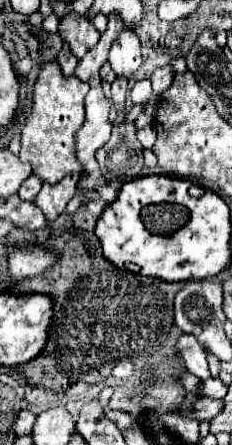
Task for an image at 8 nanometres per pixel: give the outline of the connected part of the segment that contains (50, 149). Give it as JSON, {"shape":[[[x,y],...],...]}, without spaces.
{"shape":[[[47,63],[35,83],[33,91],[33,111],[27,117],[21,135],[19,159],[31,163],[33,173],[51,185],[59,183],[69,173],[83,173],[83,165],[75,153],[75,133],[85,119],[85,95],[89,87],[75,75],[65,77],[59,63]]]}

